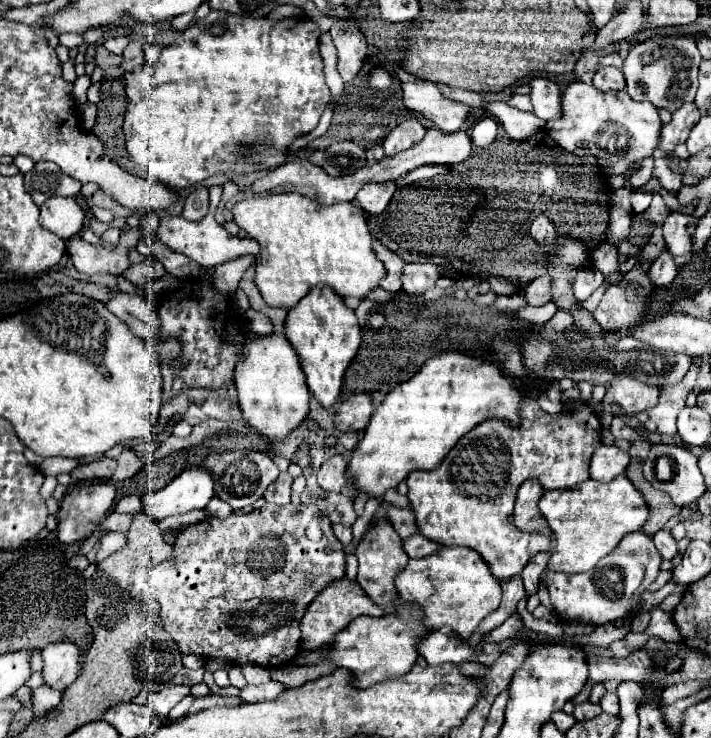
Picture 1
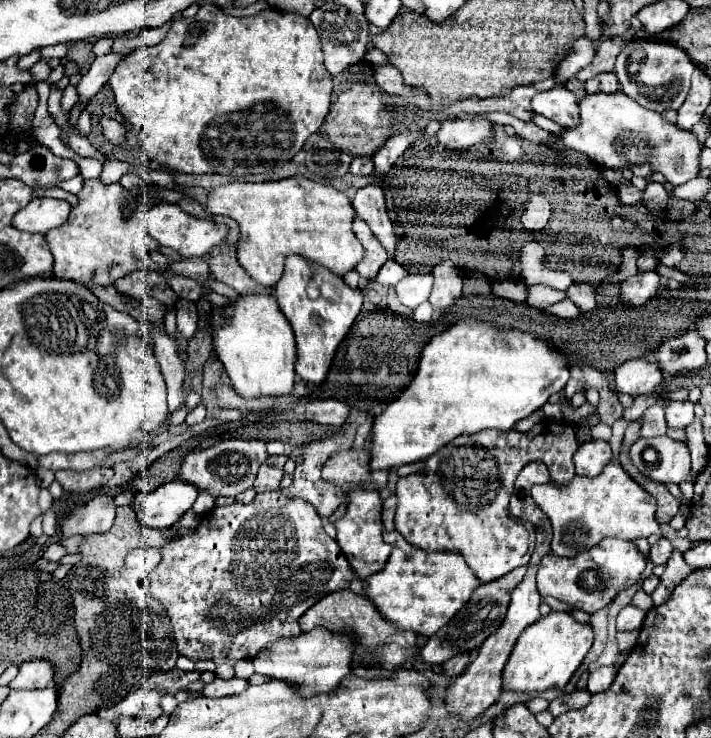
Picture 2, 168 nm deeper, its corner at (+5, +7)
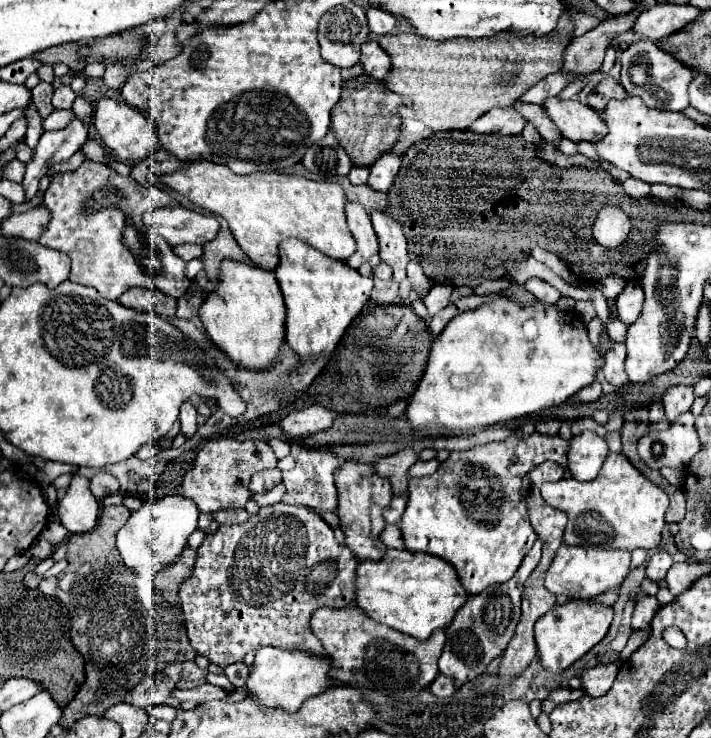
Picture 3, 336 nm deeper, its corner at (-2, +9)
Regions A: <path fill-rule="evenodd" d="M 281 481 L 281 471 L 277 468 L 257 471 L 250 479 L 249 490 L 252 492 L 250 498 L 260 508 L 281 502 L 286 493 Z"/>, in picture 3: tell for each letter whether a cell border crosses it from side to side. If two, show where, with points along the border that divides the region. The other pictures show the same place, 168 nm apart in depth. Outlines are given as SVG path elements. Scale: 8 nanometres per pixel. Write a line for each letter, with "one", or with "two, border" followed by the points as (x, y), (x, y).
A: two, border (280, 483), (266, 492), (252, 494)

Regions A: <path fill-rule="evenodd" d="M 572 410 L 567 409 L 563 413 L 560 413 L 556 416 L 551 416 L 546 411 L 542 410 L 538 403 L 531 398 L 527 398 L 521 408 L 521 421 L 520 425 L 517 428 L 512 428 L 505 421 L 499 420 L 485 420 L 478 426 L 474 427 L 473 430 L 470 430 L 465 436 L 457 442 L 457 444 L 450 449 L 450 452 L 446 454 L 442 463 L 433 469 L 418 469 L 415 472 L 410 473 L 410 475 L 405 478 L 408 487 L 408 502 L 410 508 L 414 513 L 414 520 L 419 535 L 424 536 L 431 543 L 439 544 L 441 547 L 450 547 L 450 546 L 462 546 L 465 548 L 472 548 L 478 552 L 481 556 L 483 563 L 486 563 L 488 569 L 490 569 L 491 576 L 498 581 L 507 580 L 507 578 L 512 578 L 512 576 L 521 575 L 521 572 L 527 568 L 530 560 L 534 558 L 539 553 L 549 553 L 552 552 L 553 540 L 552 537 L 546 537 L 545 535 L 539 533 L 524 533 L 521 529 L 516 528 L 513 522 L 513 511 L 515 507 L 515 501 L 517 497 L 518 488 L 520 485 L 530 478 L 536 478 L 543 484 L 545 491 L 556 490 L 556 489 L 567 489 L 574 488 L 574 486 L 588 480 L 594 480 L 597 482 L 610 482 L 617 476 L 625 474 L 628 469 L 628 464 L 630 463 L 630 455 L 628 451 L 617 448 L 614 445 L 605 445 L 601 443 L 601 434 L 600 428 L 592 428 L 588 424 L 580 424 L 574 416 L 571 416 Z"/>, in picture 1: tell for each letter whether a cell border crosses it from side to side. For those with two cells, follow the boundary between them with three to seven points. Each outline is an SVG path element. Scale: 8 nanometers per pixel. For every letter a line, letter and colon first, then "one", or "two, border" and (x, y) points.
A: two, border (601, 443), (590, 456), (588, 465), (590, 478)

